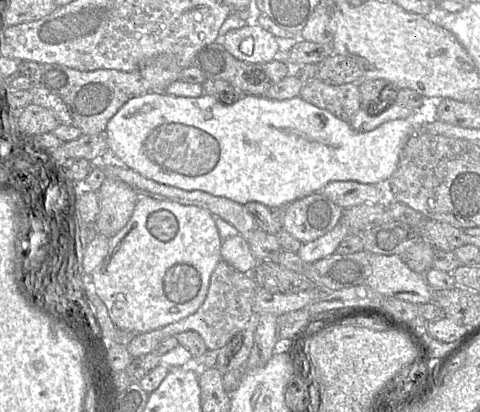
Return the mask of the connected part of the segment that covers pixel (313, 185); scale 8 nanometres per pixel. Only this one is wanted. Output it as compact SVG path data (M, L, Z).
M147 92L128 100L108 121L105 132L108 157L149 180L186 191L202 191L213 196L230 199L241 205L249 202L258 202L270 209L279 209L297 199L320 192L331 182L355 181L363 184L377 184L390 179L398 166L401 151L415 130L416 125L413 121L395 119L383 123L372 131L357 132L352 129L348 122L340 120L325 109L306 102L300 96L287 100L273 100L264 96L242 95L239 100L231 104L226 103L226 101L223 103L211 95L202 95L194 98Z

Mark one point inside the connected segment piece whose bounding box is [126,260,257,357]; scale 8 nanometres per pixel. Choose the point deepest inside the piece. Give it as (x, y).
(228, 307)

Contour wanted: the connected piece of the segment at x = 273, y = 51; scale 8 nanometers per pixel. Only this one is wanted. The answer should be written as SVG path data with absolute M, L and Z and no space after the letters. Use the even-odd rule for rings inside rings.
M254 21L228 31L222 45L235 58L249 63L267 63L279 57L276 37Z

